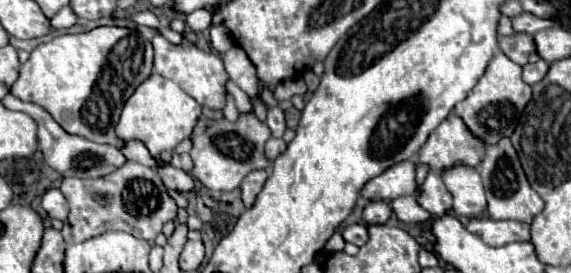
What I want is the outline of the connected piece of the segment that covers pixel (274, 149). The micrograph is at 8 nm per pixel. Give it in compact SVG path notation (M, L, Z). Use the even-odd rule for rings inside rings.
M269 139L267 143L265 143L265 155L267 155L267 159L269 161L273 161L277 155L281 155L283 151L285 151L285 147L287 147L287 143L283 141L283 139Z

